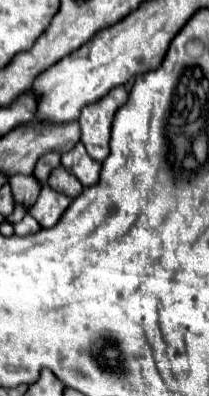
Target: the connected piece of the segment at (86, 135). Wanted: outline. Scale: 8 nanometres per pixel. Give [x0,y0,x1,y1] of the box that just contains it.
[77,86,127,162]

